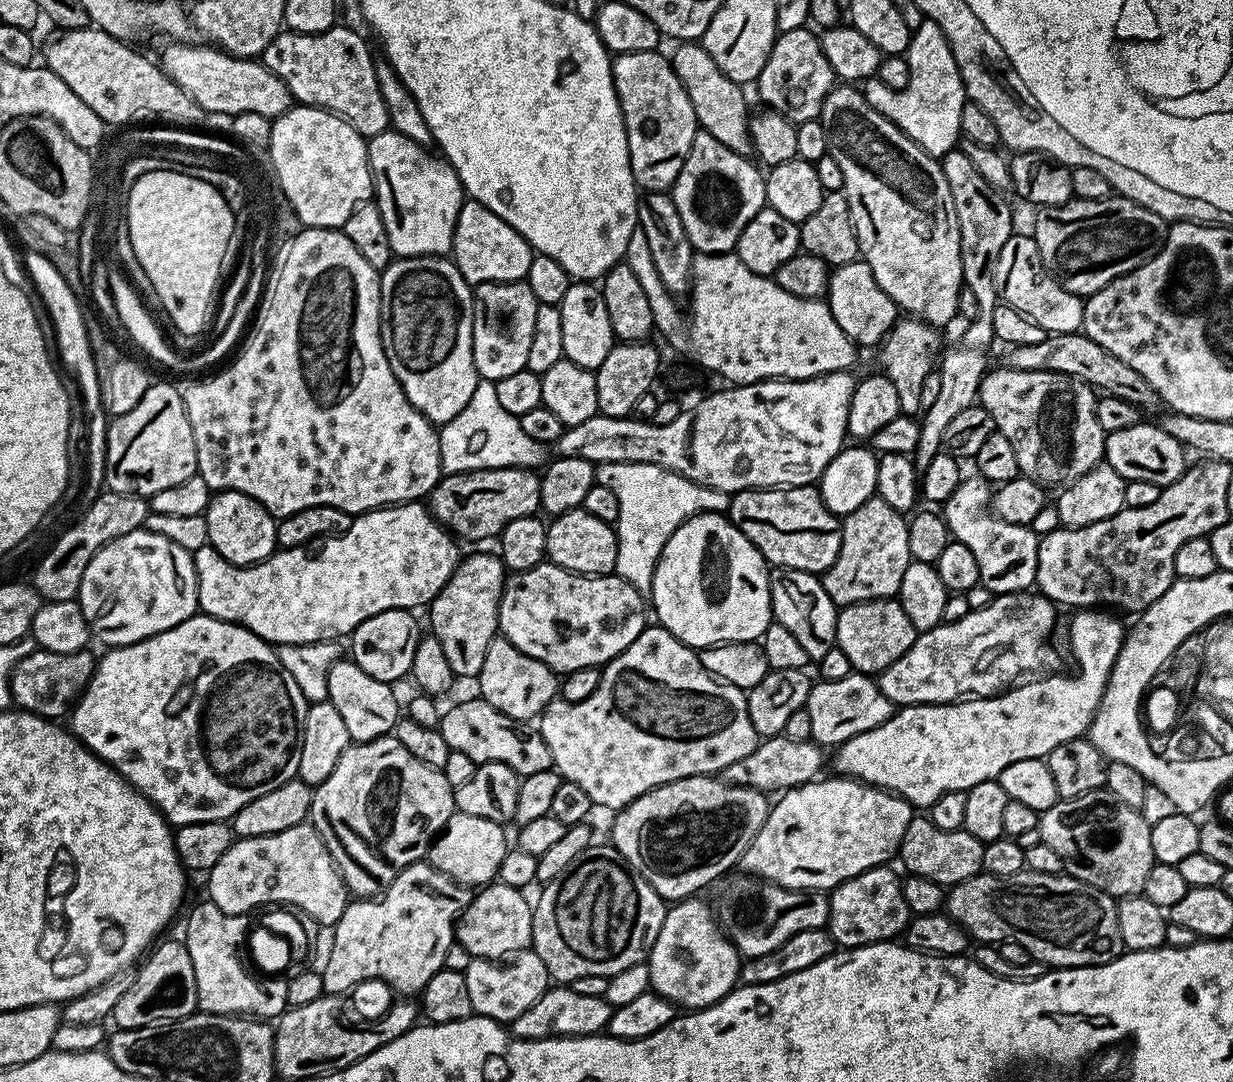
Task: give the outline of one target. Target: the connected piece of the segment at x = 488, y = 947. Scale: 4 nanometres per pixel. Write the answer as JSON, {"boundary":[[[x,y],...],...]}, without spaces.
{"boundary":[[[499,882],[483,885],[473,895],[472,901],[464,905],[464,911],[456,922],[455,943],[466,946],[473,958],[482,960],[501,961],[531,949],[533,905],[524,896],[527,895],[514,886]]]}

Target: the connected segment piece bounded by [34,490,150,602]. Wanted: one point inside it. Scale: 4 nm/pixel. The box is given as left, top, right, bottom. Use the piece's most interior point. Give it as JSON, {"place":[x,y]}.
{"place":[59,576]}

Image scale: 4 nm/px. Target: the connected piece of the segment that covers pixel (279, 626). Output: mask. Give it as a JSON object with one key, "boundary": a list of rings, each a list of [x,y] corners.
{"boundary":[[[420,502],[389,504],[386,508],[361,512],[350,527],[327,537],[320,546],[317,552],[308,552],[312,550],[307,547],[280,548],[257,564],[231,564],[214,551],[211,544],[202,546],[192,558],[196,567],[199,611],[242,626],[273,646],[323,640],[336,642],[341,639],[339,636],[351,637],[359,624],[366,622],[366,618],[374,618],[374,614],[382,614],[382,610],[420,610],[431,605],[462,559],[457,537],[439,524]]]}

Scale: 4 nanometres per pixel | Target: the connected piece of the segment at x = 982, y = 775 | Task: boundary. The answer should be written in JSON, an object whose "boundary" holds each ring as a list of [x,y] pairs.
{"boundary":[[[1080,610],[1073,616],[1076,617],[1068,624],[1068,644],[1072,647],[1073,654],[1076,655],[1076,664],[1080,667],[1080,676],[1048,676],[1052,674],[1044,674],[1039,678],[1029,679],[1032,680],[1029,684],[1024,684],[1025,682],[1017,683],[1015,686],[1001,692],[999,696],[965,698],[950,704],[910,704],[901,707],[899,710],[893,711],[891,718],[886,722],[874,726],[874,730],[866,730],[866,734],[858,734],[844,744],[839,745],[839,747],[835,749],[836,757],[834,757],[833,760],[831,757],[831,767],[833,764],[833,766],[840,771],[837,773],[839,773],[841,777],[860,780],[864,784],[871,784],[874,788],[883,788],[886,792],[895,792],[897,796],[907,800],[913,809],[928,810],[931,809],[934,802],[938,802],[938,798],[942,798],[942,794],[946,794],[947,792],[967,792],[969,788],[978,786],[978,782],[997,779],[1000,772],[1006,770],[1006,766],[1010,766],[1010,762],[1022,762],[1026,758],[1042,760],[1047,758],[1050,750],[1054,750],[1054,746],[1062,746],[1062,742],[1081,739],[1081,737],[1087,733],[1088,727],[1092,724],[1094,714],[1102,702],[1102,694],[1108,685],[1112,667],[1124,645],[1126,624],[1123,624],[1123,622],[1116,617],[1119,615],[1113,614],[1108,610]]]}

